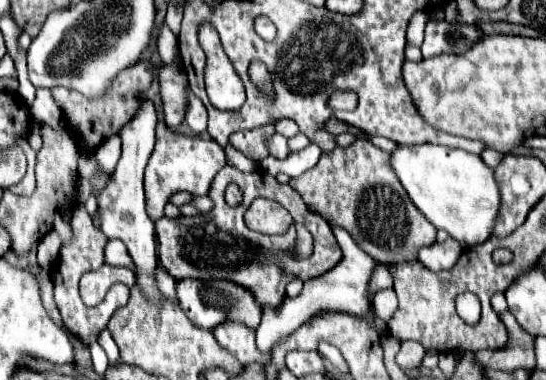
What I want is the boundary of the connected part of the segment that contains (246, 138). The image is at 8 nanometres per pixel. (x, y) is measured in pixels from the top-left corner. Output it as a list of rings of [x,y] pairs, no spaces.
[[[264,125],[264,127],[258,127],[258,129],[252,129],[252,131],[236,131],[232,133],[230,137],[230,143],[240,149],[242,153],[246,153],[250,159],[254,161],[262,161],[268,157],[268,137],[272,137],[276,131],[274,131],[274,125]]]

